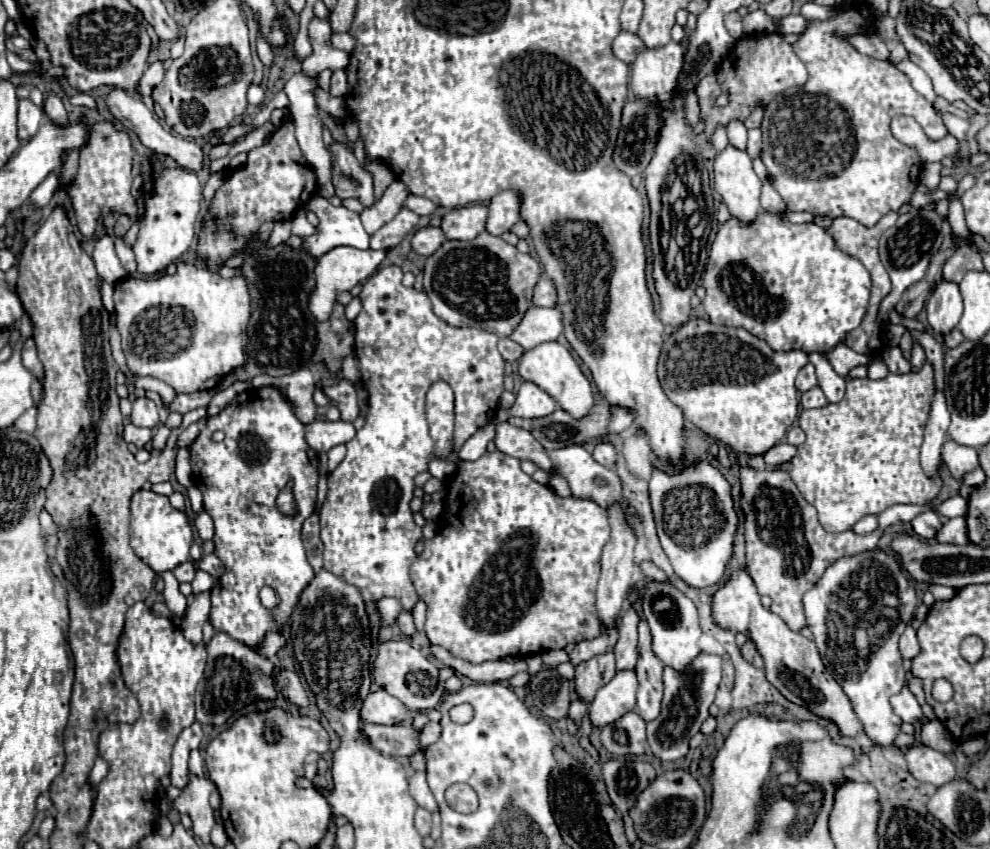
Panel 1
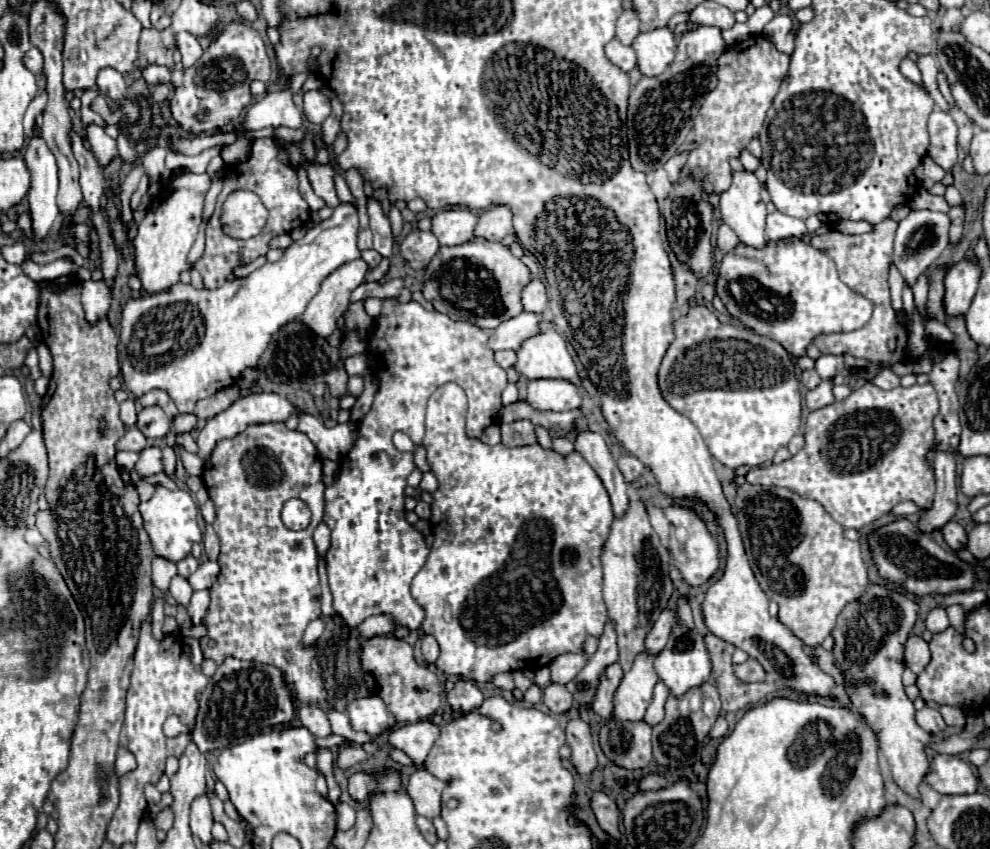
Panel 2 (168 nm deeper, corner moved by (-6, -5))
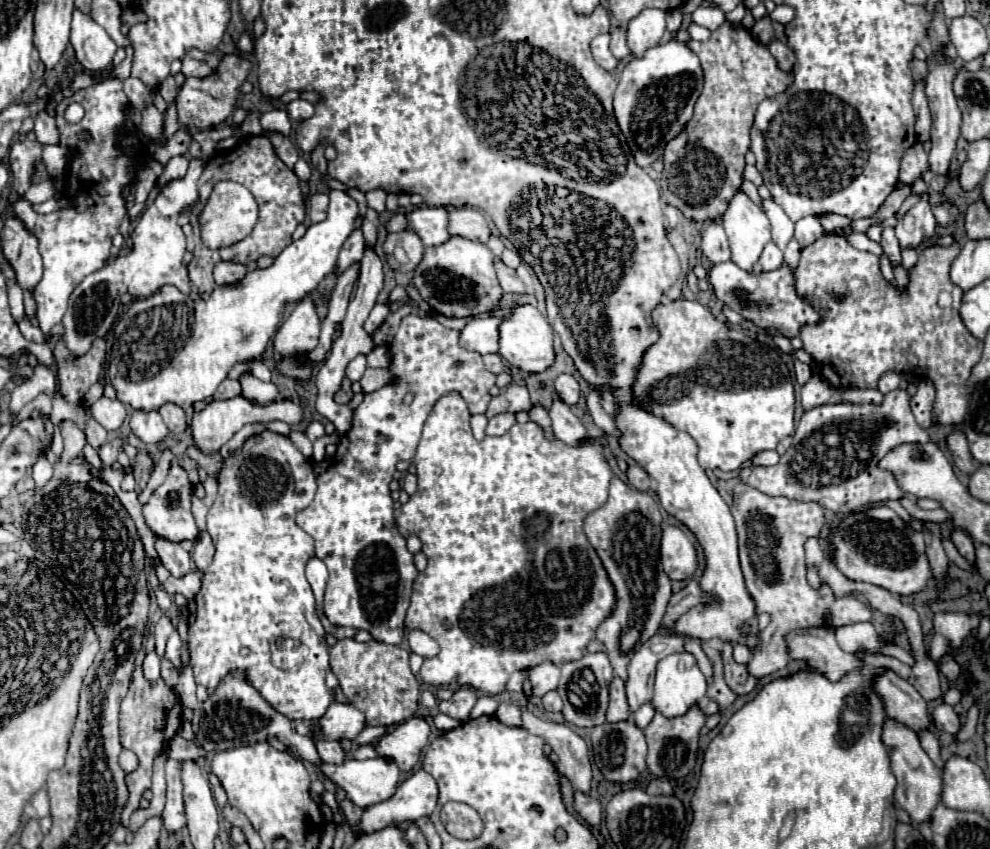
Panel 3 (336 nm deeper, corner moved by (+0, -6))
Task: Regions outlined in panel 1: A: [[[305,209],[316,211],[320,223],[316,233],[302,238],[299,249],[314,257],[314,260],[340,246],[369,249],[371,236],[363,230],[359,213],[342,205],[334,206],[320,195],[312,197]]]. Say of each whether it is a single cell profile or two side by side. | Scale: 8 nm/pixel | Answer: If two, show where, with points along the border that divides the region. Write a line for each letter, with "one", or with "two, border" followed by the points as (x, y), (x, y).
A: one

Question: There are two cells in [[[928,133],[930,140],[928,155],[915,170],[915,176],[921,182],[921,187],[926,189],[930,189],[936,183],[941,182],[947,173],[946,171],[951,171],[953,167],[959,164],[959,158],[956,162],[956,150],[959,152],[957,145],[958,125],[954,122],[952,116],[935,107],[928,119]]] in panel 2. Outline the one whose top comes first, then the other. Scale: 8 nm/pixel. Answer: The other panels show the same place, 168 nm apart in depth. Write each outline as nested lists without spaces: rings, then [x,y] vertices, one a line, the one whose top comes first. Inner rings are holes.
[[[935,107],[931,112],[928,119],[928,133],[930,140],[930,149],[928,149],[928,155],[938,166],[941,166],[945,171],[951,171],[953,167],[958,166],[959,158],[956,162],[956,150],[959,152],[957,145],[958,125],[952,119],[949,113],[943,112],[941,109]]]
[[[930,156],[922,160],[920,166],[915,170],[915,176],[921,182],[921,187],[930,189],[936,183],[941,182],[947,172],[938,166]]]

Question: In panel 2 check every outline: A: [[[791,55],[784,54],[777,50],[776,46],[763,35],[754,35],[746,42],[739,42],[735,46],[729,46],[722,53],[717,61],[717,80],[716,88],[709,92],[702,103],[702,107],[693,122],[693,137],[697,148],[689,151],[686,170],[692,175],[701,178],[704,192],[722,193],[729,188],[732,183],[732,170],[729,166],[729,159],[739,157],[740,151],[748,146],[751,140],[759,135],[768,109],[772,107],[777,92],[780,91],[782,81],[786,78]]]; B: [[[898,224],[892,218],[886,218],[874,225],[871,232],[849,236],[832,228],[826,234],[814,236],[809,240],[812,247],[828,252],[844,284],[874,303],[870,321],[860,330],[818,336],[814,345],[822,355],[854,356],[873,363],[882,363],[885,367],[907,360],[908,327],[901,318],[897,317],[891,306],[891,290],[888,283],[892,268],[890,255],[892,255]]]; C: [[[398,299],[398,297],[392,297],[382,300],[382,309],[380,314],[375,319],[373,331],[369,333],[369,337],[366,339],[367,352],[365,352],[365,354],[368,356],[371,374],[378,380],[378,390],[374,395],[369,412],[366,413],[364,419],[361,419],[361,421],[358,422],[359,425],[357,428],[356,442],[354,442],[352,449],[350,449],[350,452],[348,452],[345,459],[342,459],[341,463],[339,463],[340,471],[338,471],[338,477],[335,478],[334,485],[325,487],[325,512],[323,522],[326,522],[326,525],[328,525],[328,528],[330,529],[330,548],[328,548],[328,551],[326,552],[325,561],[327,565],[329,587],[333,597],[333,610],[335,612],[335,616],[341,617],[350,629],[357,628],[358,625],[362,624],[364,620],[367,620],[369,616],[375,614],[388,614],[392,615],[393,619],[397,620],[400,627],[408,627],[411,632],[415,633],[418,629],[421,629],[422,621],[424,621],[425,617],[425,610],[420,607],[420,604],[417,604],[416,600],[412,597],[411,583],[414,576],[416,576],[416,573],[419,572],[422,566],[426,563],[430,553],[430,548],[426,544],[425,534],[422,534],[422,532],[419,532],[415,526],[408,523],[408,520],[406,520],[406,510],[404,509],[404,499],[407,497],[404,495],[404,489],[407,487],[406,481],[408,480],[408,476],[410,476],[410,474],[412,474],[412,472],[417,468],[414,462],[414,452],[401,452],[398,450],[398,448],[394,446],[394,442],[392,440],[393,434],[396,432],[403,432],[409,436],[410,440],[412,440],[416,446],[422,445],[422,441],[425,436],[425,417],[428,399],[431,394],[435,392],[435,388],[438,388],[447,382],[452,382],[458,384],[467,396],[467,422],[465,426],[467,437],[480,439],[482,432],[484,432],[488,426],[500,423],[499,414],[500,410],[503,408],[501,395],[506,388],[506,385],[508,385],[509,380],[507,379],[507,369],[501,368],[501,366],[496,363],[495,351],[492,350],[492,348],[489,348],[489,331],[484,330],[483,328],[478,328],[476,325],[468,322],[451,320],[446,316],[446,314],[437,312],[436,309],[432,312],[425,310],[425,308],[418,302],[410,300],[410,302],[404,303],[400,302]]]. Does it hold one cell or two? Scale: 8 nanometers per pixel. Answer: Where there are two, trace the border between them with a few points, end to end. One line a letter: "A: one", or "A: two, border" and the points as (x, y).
A: one
B: one
C: one

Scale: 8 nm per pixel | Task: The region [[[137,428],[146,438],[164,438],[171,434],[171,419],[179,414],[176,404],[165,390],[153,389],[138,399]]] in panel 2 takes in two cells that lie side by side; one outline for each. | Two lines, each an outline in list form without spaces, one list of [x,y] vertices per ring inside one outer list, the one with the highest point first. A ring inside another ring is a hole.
[[[149,390],[149,392],[141,396],[137,402],[140,407],[160,406],[170,419],[176,416],[176,414],[179,414],[176,404],[174,404],[172,398],[170,398],[165,390]]]
[[[156,405],[138,409],[136,426],[150,441],[154,441],[154,438],[164,438],[168,430],[170,434],[172,432],[170,417]]]

